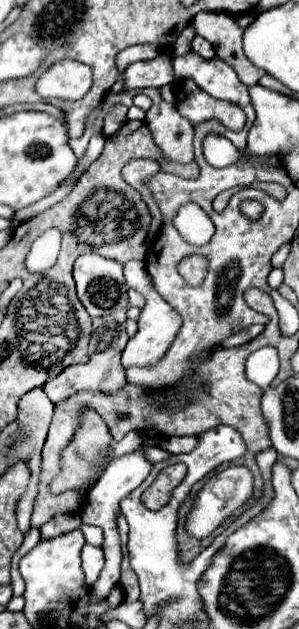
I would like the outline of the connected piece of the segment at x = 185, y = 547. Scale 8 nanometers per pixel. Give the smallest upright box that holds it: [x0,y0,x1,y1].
[176,517,218,565]

